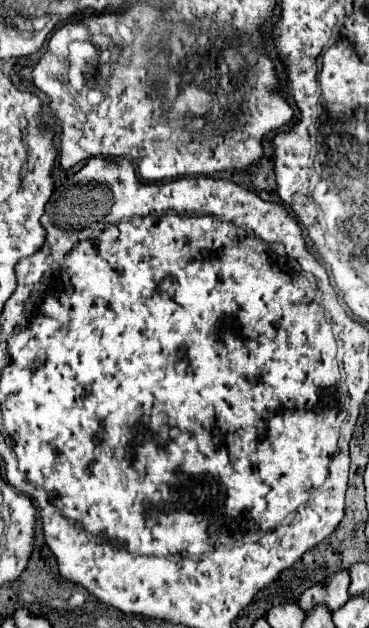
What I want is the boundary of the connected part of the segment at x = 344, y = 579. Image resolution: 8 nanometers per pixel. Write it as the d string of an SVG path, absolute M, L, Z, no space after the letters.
M339 570L335 574L325 576L323 582L317 582L309 590L305 590L299 598L299 606L305 612L317 604L327 604L329 610L337 610L347 600L349 600L349 572Z

